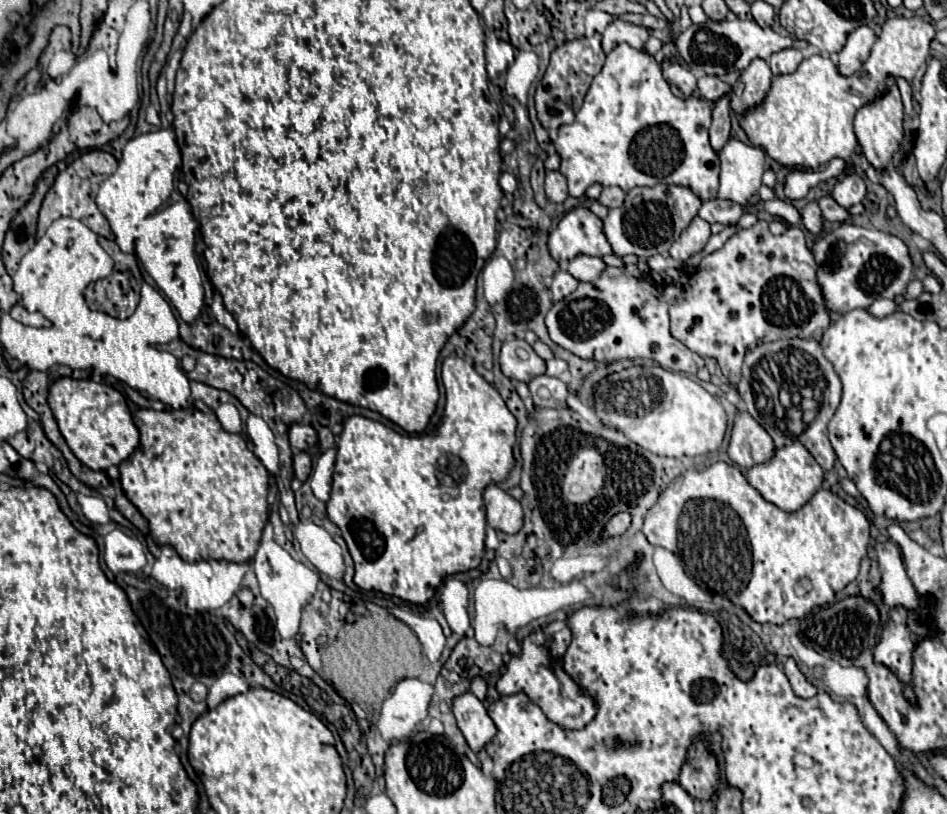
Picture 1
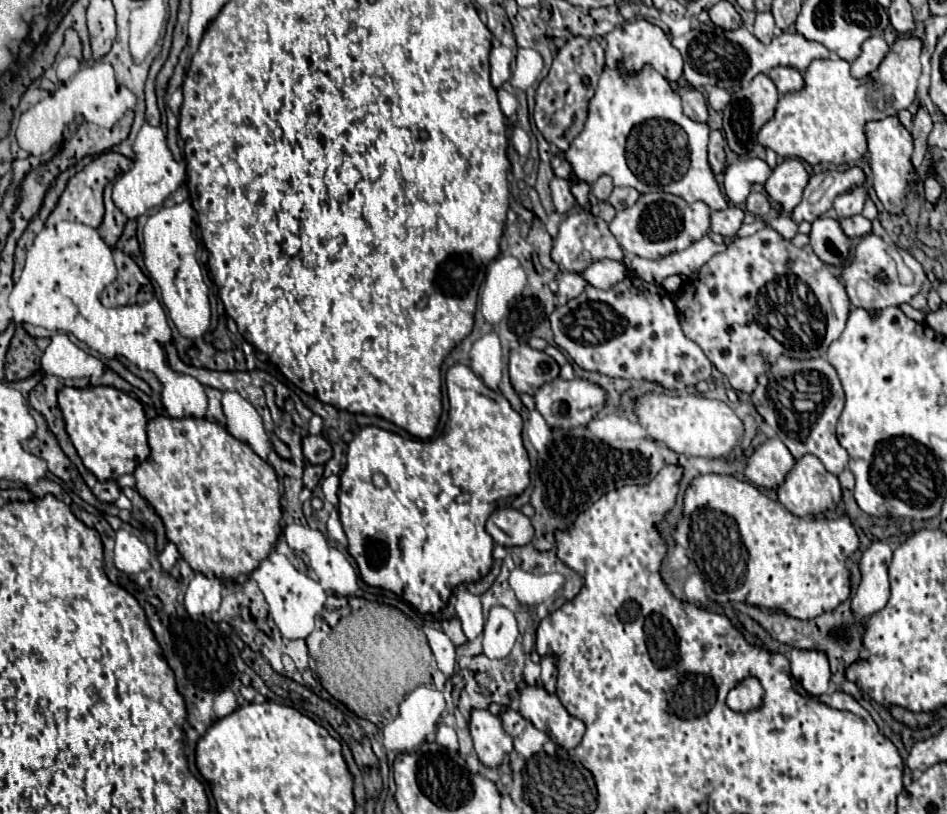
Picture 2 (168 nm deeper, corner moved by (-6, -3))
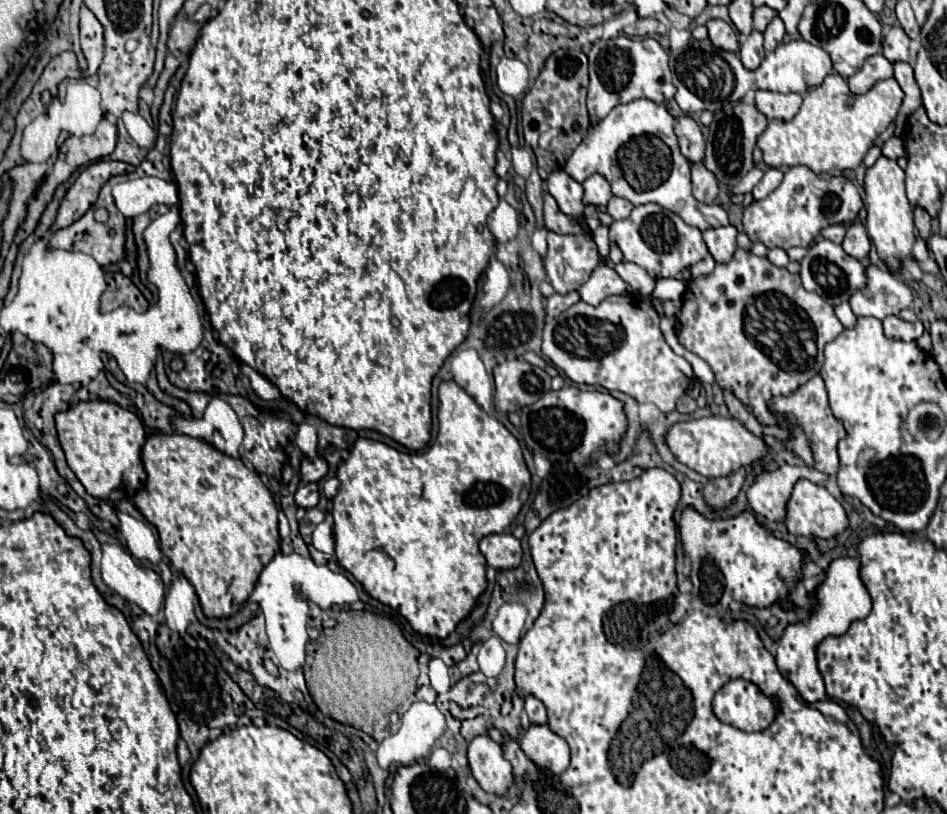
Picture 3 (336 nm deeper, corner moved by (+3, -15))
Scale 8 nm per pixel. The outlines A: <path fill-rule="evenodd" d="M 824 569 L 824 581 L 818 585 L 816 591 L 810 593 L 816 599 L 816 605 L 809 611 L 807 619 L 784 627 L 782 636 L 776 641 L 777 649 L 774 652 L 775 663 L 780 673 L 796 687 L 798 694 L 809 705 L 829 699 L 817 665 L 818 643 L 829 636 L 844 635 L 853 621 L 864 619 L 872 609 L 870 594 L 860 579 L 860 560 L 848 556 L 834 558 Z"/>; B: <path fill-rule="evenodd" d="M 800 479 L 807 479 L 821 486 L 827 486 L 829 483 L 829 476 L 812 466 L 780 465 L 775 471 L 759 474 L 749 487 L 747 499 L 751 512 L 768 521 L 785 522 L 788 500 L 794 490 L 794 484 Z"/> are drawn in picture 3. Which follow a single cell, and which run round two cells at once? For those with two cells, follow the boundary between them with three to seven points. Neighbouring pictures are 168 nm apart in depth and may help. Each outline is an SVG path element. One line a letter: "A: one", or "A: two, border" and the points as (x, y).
A: one
B: one

